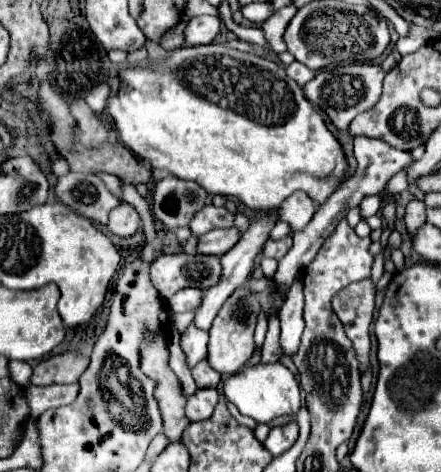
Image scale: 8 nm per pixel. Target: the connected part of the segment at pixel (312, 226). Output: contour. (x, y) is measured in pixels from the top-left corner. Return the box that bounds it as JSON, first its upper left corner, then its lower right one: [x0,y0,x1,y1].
[273,136,411,314]

